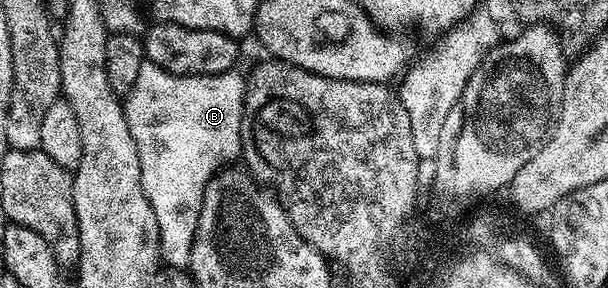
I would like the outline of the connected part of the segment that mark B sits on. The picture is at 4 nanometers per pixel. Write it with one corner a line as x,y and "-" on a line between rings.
145,62
142,69
138,69
138,81
128,90
123,100
124,116
126,125
130,125
130,137
134,137
134,145
138,149
138,161
140,162
140,180
142,189
154,209
154,217
158,217
158,229
160,230
160,258
169,267
187,268
192,261
192,242
198,229
198,217
204,207
204,190
211,181
212,176
225,165
239,160
242,155
240,145
240,130
244,120
244,89
246,86
245,76
239,75
239,70
223,71
217,75
176,75
173,71
159,67
156,63

